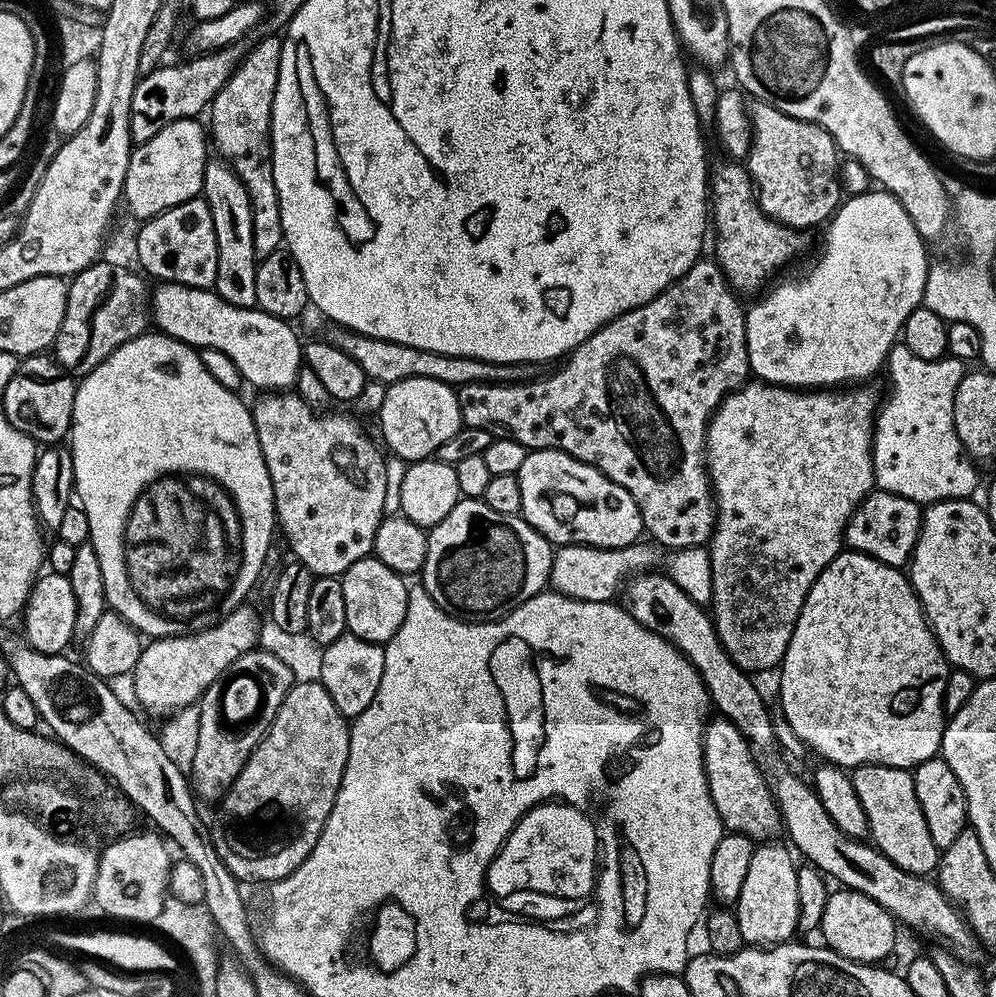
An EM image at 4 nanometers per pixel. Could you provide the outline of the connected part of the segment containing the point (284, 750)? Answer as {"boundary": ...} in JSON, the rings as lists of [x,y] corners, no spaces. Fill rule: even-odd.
{"boundary":[[[319,679],[304,680],[293,683],[292,689],[286,694],[286,698],[282,702],[282,706],[278,710],[278,714],[274,718],[274,722],[270,726],[270,730],[264,735],[264,740],[250,754],[250,758],[246,762],[246,766],[242,766],[242,770],[228,791],[220,797],[215,805],[216,817],[210,820],[210,831],[212,834],[212,844],[218,850],[218,858],[222,858],[222,862],[226,866],[226,870],[230,870],[230,874],[234,874],[236,879],[241,882],[247,880],[261,880],[264,886],[271,885],[274,880],[281,880],[290,874],[294,874],[294,870],[298,870],[298,866],[302,866],[302,862],[306,862],[306,858],[314,850],[314,846],[318,842],[318,838],[322,834],[322,830],[326,826],[326,818],[330,818],[330,810],[334,810],[334,798],[338,798],[338,790],[342,782],[342,774],[346,770],[346,758],[350,754],[350,724],[338,710],[338,706],[334,706],[334,698],[330,698],[330,694],[326,694],[326,686],[322,686]]]}

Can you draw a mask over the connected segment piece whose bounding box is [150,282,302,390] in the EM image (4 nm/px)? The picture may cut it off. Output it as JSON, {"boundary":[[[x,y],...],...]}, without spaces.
{"boundary":[[[160,282],[150,292],[150,320],[157,324],[163,335],[181,340],[191,348],[197,350],[209,348],[210,350],[222,350],[227,354],[230,362],[238,366],[241,381],[245,385],[253,384],[256,390],[288,390],[295,385],[302,367],[302,340],[296,337],[293,325],[289,321],[278,318],[274,314],[266,314],[261,308],[239,308],[230,306],[212,288],[191,288],[181,284]]]}

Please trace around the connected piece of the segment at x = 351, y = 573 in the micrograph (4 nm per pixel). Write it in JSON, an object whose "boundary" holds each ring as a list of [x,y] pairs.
{"boundary":[[[369,554],[345,570],[342,595],[346,601],[346,626],[353,636],[371,644],[385,645],[406,618],[409,585],[400,573],[390,570],[375,555]]]}

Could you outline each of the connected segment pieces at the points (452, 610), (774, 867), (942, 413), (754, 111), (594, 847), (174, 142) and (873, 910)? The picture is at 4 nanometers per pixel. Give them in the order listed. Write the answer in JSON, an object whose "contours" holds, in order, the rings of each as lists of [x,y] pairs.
{"contours":[[[[461,498],[454,510],[450,510],[450,514],[446,514],[446,518],[428,532],[422,583],[433,602],[451,616],[469,622],[498,620],[549,587],[553,555],[552,541],[531,528],[523,515],[498,514],[498,510],[490,510],[490,506],[486,506],[483,498]]],[[[764,842],[757,847],[754,858],[750,858],[746,882],[742,882],[742,894],[734,905],[738,927],[748,946],[783,944],[797,935],[798,864],[797,861],[792,861],[793,853],[787,847],[784,849],[776,843],[780,842]]],[[[903,342],[888,351],[888,397],[883,397],[872,434],[875,487],[910,498],[921,506],[940,500],[967,500],[980,476],[954,430],[954,390],[962,382],[965,361],[946,355],[941,360],[918,358]]],[[[759,102],[751,105],[750,119],[752,145],[746,157],[746,167],[760,208],[770,219],[787,228],[809,230],[815,224],[823,225],[842,203],[836,160],[838,149],[832,135],[816,124]]],[[[543,801],[517,822],[516,834],[508,841],[504,855],[494,858],[491,867],[492,888],[510,892],[532,886],[564,896],[579,896],[592,884],[592,864],[598,857],[597,825],[570,802]]],[[[199,119],[175,120],[166,126],[162,126],[162,130],[158,130],[158,134],[154,134],[152,138],[146,142],[135,145],[130,154],[130,166],[126,166],[126,182],[124,183],[123,203],[128,203],[128,208],[137,216],[137,221],[143,222],[162,214],[166,210],[170,210],[174,206],[178,206],[187,200],[197,199],[204,190],[204,165],[210,159],[210,140],[206,135],[206,128],[200,125]]],[[[851,890],[836,891],[828,897],[818,929],[819,935],[824,935],[823,943],[838,955],[857,960],[859,964],[884,962],[896,944],[897,921],[881,904],[866,894]]]]}

